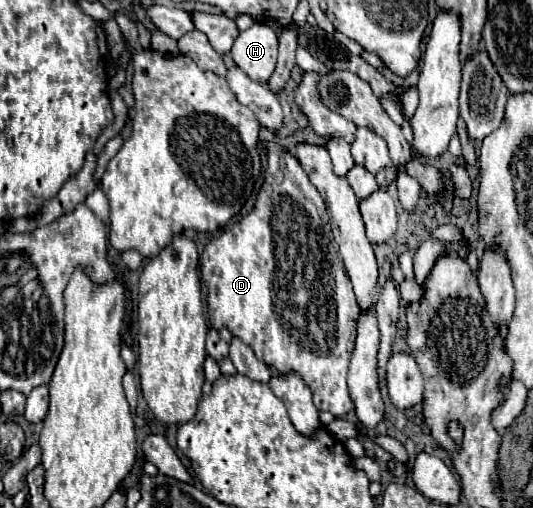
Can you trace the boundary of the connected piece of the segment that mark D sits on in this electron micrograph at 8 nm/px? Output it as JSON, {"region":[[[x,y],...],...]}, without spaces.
{"region":[[[263,141],[261,145],[263,145],[265,157],[267,157],[267,171],[265,171],[265,181],[263,181],[261,189],[257,193],[255,207],[245,217],[241,217],[235,225],[225,229],[219,237],[213,237],[205,245],[203,255],[201,255],[201,279],[207,287],[207,313],[209,313],[213,327],[217,327],[217,329],[227,327],[235,337],[239,337],[243,343],[247,343],[261,361],[271,365],[277,373],[287,373],[291,369],[297,371],[303,377],[303,381],[309,385],[311,395],[313,395],[313,403],[319,411],[329,411],[335,417],[343,417],[349,411],[353,411],[353,401],[351,401],[349,391],[347,391],[347,367],[349,367],[349,357],[351,357],[351,351],[353,351],[353,345],[355,345],[355,325],[357,325],[357,317],[359,317],[357,299],[353,295],[349,275],[347,275],[347,271],[341,263],[341,255],[333,247],[333,233],[331,233],[329,217],[327,217],[325,203],[323,203],[323,197],[319,195],[317,187],[313,187],[313,183],[305,175],[303,167],[299,165],[299,159],[291,151],[287,151],[285,147],[281,147],[273,141]]]}

